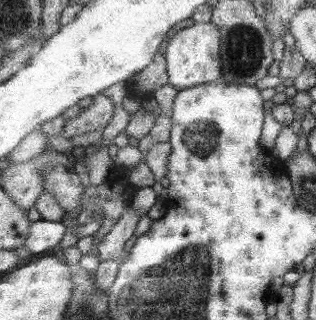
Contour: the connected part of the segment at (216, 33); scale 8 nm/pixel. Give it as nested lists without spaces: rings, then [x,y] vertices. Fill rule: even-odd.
[[[199,19],[193,27],[180,31],[166,50],[171,84],[182,91],[205,83],[224,81],[225,60],[222,59],[222,44],[221,28],[212,21]]]

